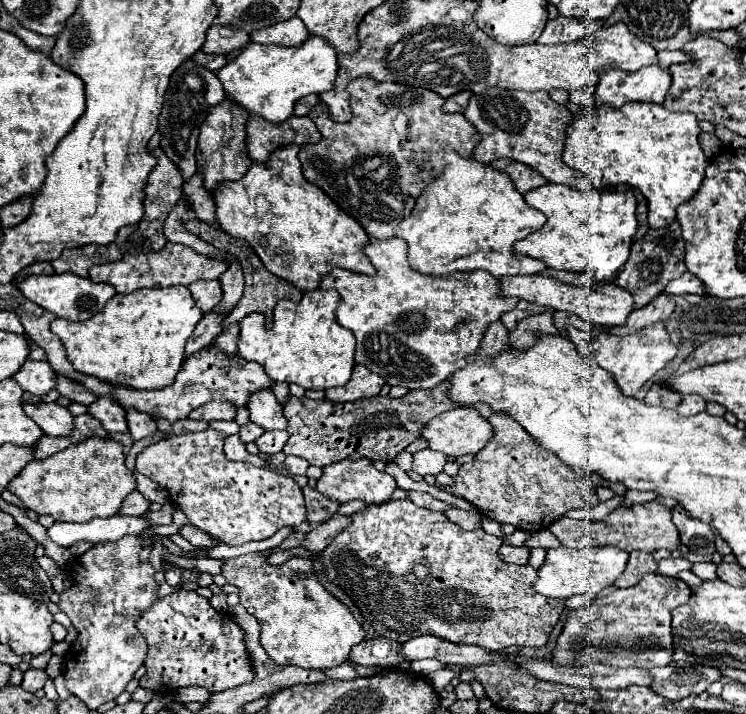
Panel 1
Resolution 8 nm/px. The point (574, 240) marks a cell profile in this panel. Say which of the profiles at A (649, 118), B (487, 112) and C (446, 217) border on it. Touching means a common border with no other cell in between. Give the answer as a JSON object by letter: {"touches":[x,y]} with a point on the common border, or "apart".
{"A":{"touches":[602,188]},"B":{"touches":[568,185]},"C":{"touches":[531,232]}}

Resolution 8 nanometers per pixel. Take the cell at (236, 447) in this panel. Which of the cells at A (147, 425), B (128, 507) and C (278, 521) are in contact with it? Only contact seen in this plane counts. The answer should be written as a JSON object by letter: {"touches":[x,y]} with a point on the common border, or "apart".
{"A":"apart","B":"apart","C":{"touches":[240,461]}}

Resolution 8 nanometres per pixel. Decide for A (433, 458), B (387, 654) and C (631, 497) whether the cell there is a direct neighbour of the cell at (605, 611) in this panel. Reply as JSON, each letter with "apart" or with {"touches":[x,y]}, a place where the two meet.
{"A":"apart","B":"apart","C":"apart"}

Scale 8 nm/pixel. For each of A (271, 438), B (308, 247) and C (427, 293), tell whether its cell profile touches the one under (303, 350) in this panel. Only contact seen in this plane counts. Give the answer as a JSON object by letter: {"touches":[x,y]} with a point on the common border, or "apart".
{"A":"apart","B":{"touches":[310,289]},"C":{"touches":[338,322]}}

